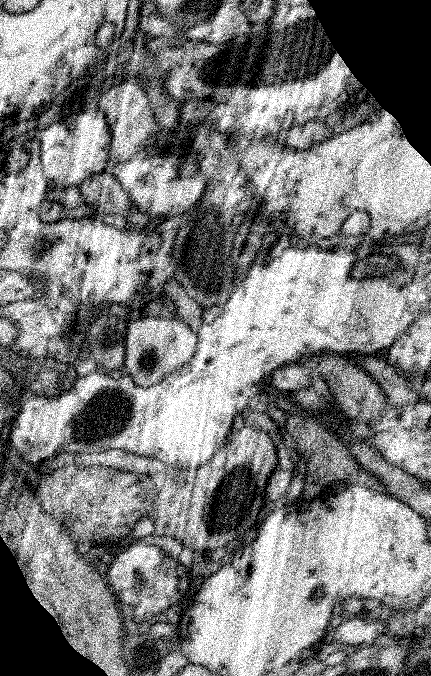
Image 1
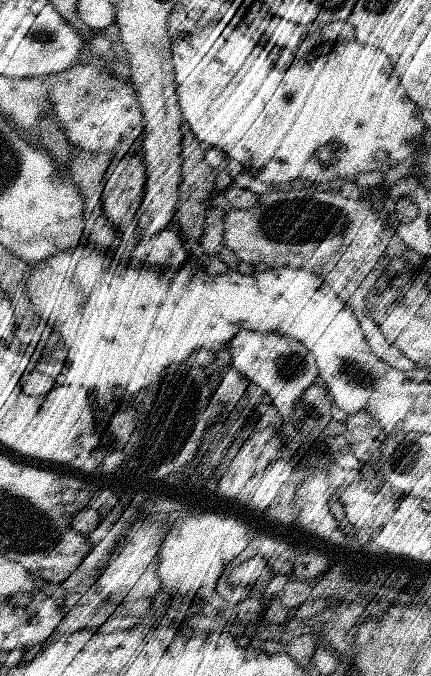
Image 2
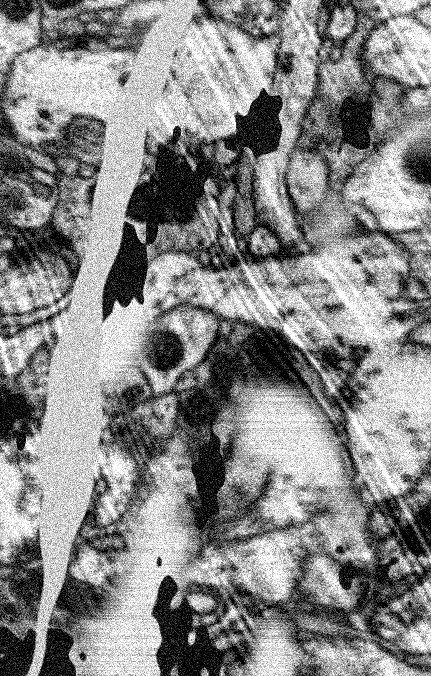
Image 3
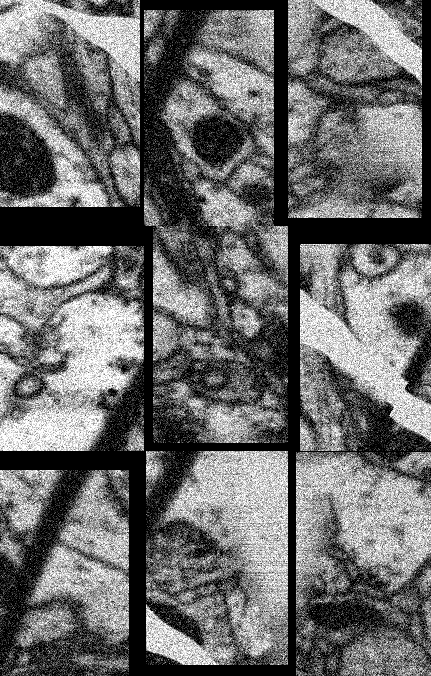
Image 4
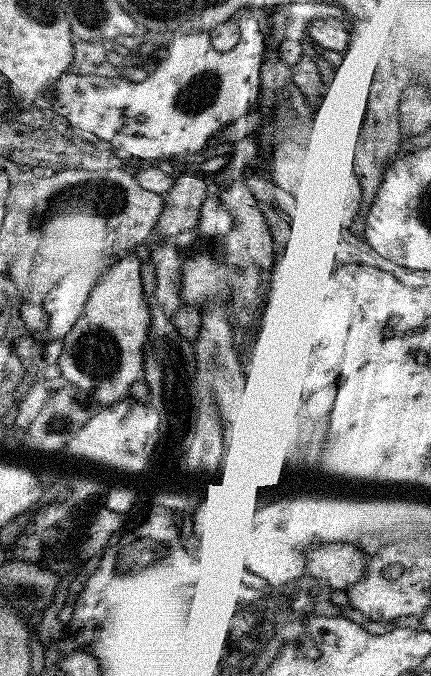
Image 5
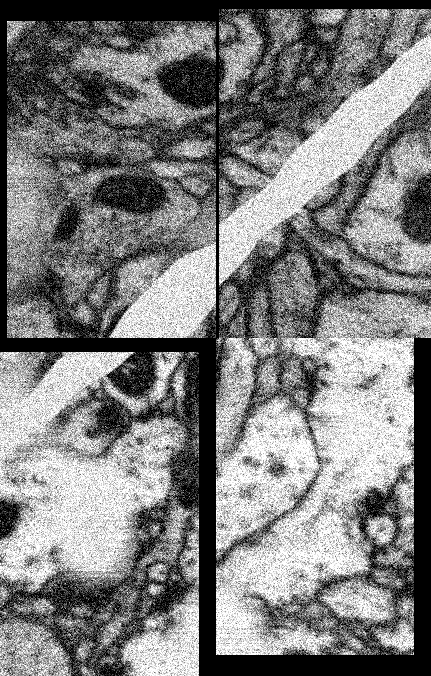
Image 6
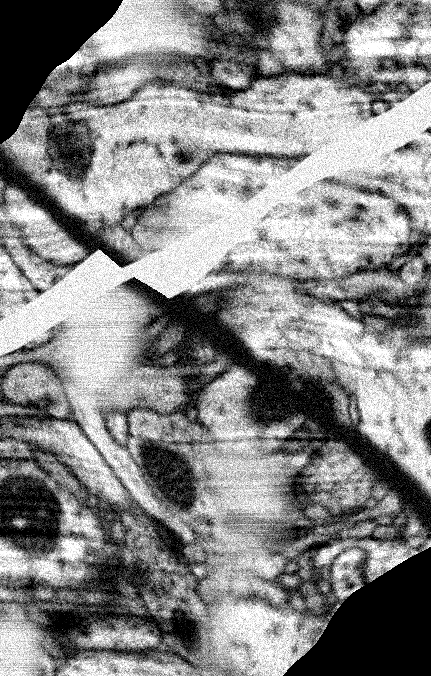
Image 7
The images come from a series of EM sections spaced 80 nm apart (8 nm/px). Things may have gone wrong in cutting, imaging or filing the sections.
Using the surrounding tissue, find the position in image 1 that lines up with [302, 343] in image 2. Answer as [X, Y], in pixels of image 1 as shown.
[157, 389]

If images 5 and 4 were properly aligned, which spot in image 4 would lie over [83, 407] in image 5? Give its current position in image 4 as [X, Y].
[239, 182]

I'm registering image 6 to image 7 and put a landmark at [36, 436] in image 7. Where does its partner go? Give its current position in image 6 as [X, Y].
[236, 115]

